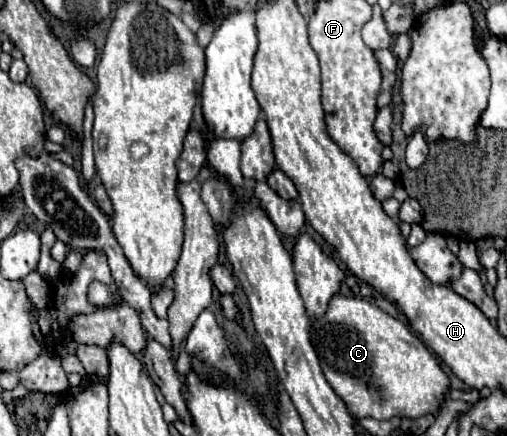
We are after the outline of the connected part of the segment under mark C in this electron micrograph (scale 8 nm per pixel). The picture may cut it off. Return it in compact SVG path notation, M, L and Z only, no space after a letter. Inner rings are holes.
M335 295L327 313L311 323L311 339L325 379L355 419L417 419L441 413L451 385L449 375L403 321L383 313L377 305L361 297Z

